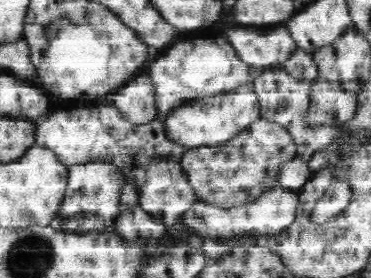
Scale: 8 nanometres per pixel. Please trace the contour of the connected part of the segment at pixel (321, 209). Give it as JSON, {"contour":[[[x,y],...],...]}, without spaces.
{"contour":[[[331,179],[323,197],[319,198],[318,204],[313,209],[311,220],[315,222],[327,222],[341,213],[352,198],[352,191],[346,181]]]}

